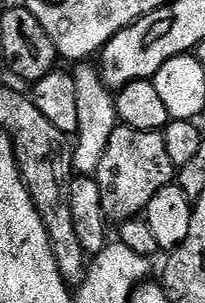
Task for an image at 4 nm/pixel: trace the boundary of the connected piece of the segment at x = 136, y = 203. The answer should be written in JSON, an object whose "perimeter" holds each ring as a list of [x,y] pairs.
{"perimeter":[[[117,126],[115,133],[111,133],[111,141],[107,141],[107,149],[103,149],[103,161],[99,161],[95,178],[103,193],[103,213],[110,224],[120,225],[138,218],[151,197],[175,179],[175,168],[171,157],[167,157],[164,134]]]}

